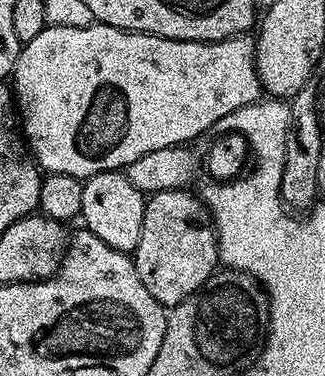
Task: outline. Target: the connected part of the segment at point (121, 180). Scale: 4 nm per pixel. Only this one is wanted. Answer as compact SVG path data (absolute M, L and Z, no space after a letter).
M125 170L96 173L82 184L84 205L80 216L85 230L91 231L104 245L117 251L132 253L138 248L140 229L144 229L144 209L147 196L143 195L132 181L128 181Z

